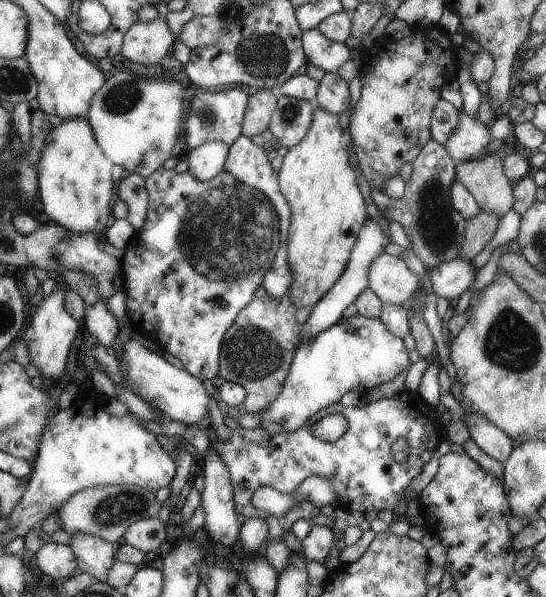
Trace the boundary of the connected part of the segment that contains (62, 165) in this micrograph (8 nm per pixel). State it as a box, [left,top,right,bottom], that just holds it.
[38,117,112,233]

